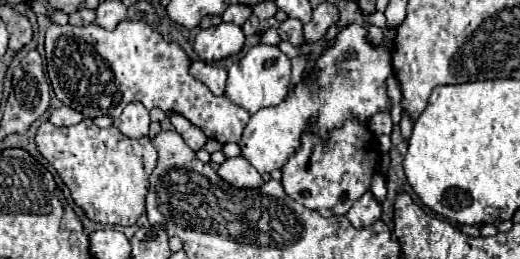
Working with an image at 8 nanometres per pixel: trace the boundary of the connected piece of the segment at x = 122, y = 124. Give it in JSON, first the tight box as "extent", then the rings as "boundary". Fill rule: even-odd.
{"extent":[115,102,149,138],"boundary":[[[133,102],[119,118],[115,118],[115,126],[127,138],[143,138],[149,132],[149,110],[143,104]]]}

